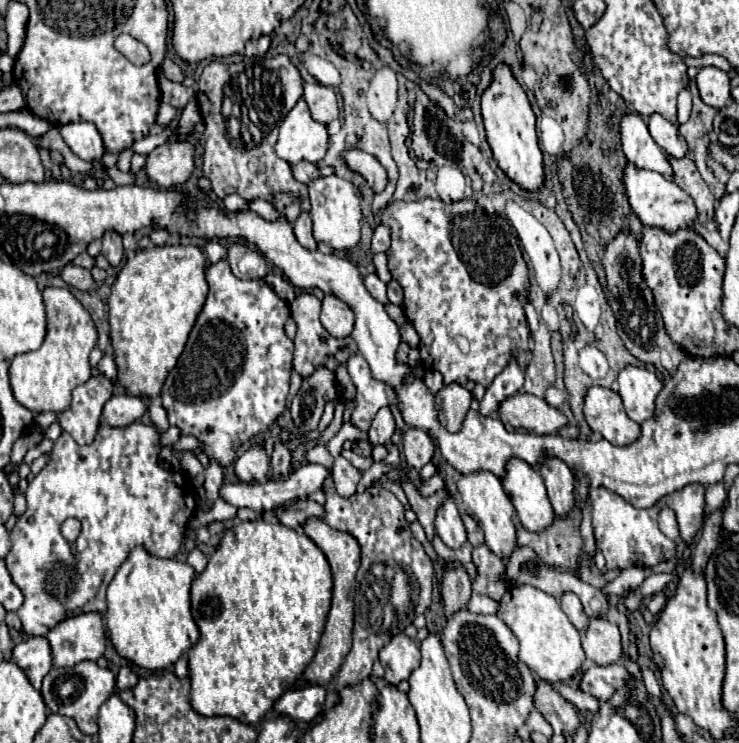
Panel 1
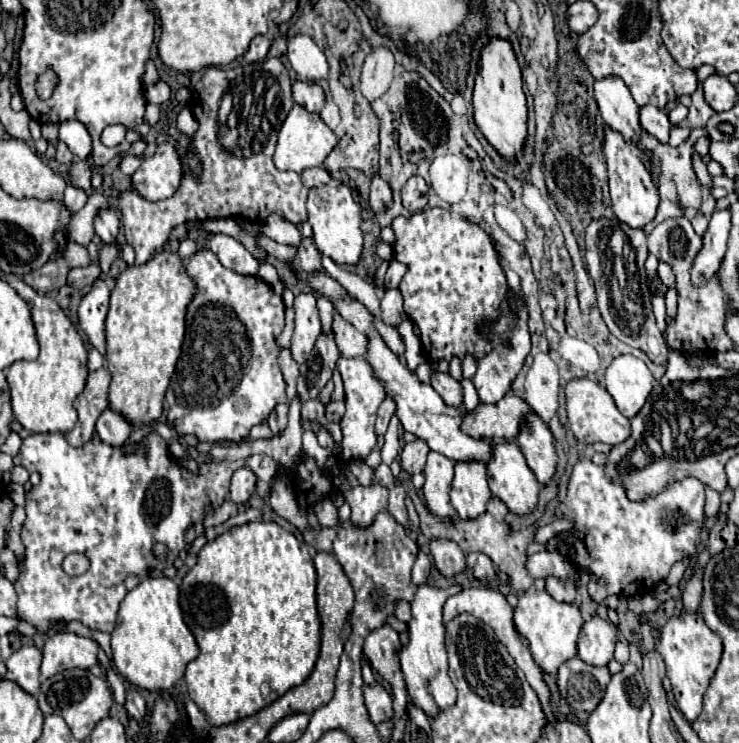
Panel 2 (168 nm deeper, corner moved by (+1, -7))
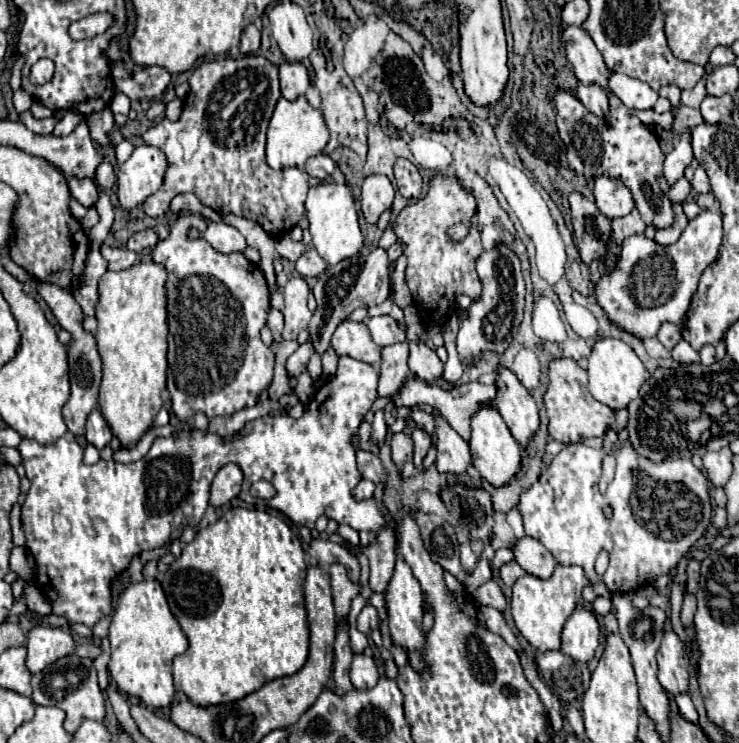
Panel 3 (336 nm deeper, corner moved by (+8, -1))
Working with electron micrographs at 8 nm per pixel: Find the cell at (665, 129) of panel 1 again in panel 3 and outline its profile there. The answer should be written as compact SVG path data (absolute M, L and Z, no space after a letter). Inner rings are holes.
M612 73L608 87L628 109L652 109L658 99L658 93L652 91L646 83L620 73Z

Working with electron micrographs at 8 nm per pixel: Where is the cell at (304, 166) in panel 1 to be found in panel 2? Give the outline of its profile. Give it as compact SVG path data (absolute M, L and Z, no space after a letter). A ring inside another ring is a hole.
M311 167L301 173L301 179L303 179L303 185L311 189L311 187L321 187L321 185L329 183L331 175L325 167Z

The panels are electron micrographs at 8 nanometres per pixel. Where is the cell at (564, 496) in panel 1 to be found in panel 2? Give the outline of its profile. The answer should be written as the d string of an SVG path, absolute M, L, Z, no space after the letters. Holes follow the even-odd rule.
M527 413L517 433L519 447L527 459L527 465L537 475L539 483L549 483L557 467L557 453L549 425L541 421L537 413Z

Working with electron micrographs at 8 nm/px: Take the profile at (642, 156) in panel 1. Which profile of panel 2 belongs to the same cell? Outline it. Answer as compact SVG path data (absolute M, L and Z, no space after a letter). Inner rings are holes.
M617 75L597 79L593 85L593 95L605 123L615 127L615 131L619 131L625 139L631 139L631 143L637 143L637 135L641 131L637 103L627 91L623 79Z

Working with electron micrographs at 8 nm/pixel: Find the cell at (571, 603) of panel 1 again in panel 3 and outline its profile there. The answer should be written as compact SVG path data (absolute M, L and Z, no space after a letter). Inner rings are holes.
M522 537L516 541L514 547L514 557L516 563L530 575L540 577L540 579L548 579L552 577L554 569L556 569L556 561L554 557L546 551L546 547L530 537Z

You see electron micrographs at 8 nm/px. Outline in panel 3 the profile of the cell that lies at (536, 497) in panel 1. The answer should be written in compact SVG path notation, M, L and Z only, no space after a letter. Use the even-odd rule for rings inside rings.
M480 407L480 411L472 417L472 439L470 439L470 451L472 451L472 465L480 471L482 479L486 479L494 487L502 487L510 483L516 473L520 471L520 445L512 437L510 429L506 427L504 419L500 417L496 407Z

